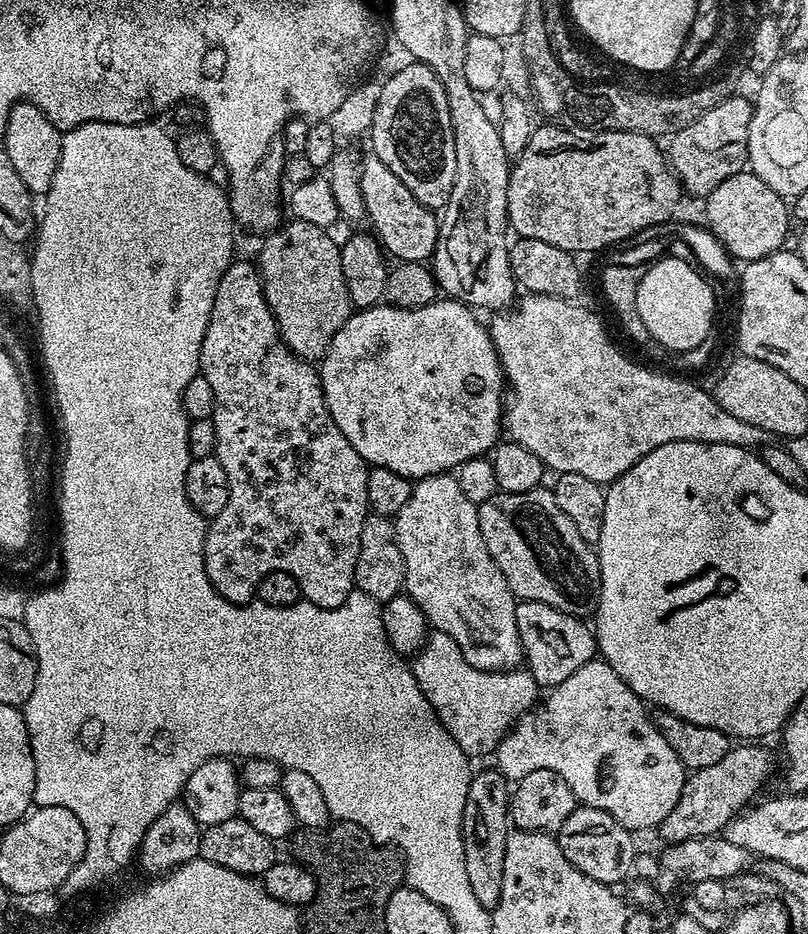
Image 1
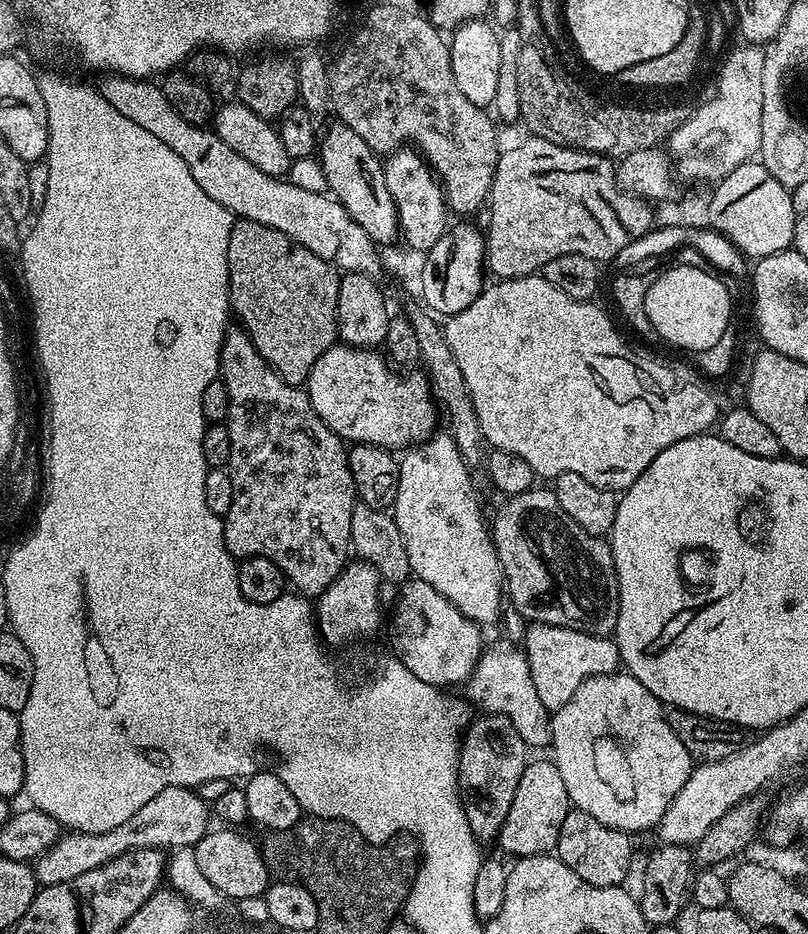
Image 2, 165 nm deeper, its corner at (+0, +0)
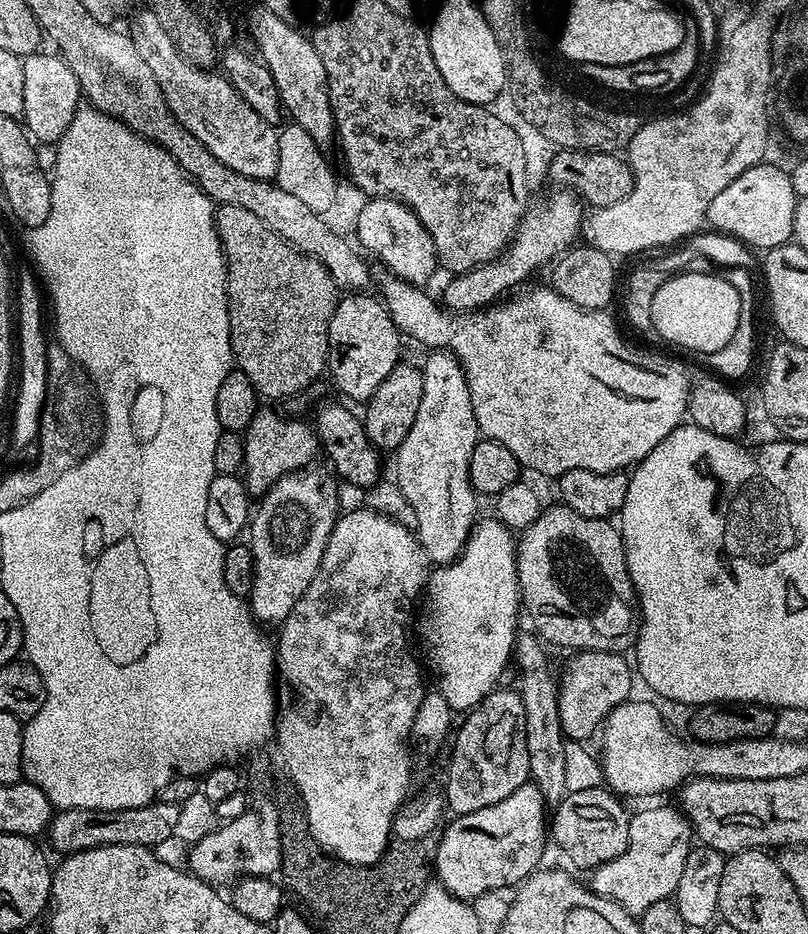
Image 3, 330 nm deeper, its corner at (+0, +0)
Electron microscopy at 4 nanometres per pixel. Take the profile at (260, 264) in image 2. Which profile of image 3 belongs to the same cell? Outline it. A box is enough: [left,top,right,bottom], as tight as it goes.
[216,204,338,401]

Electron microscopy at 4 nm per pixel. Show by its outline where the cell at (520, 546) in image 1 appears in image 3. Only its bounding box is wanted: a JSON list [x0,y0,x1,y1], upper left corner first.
[516,502,638,653]

